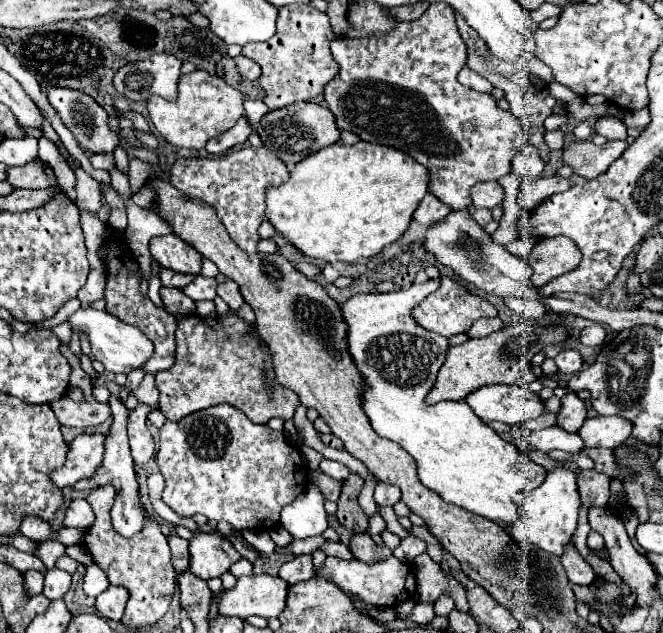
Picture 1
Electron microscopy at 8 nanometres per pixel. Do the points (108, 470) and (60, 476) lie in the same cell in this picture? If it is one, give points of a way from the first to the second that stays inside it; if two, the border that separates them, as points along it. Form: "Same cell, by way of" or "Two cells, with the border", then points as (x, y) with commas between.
Two cells, with the border (72, 487), (76, 482), (80, 481), (81, 479), (91, 478), (95, 474), (96, 468), (100, 466), (100, 464), (103, 462), (105, 434)

